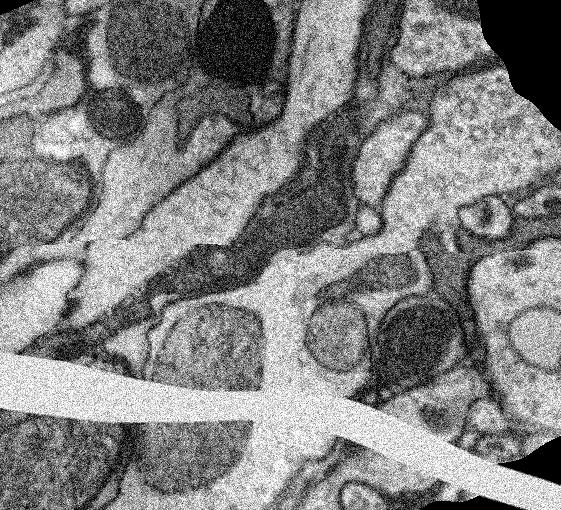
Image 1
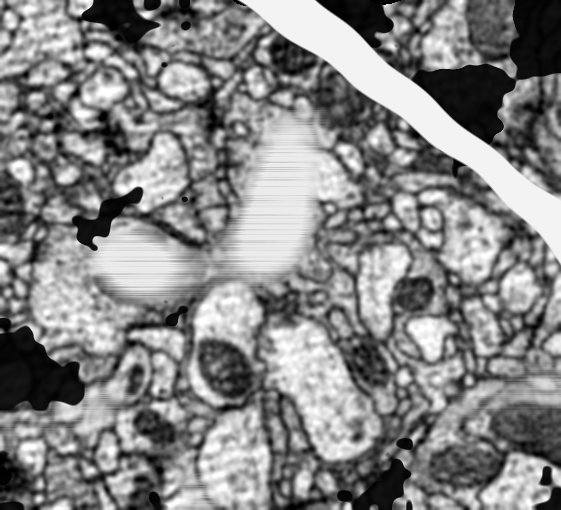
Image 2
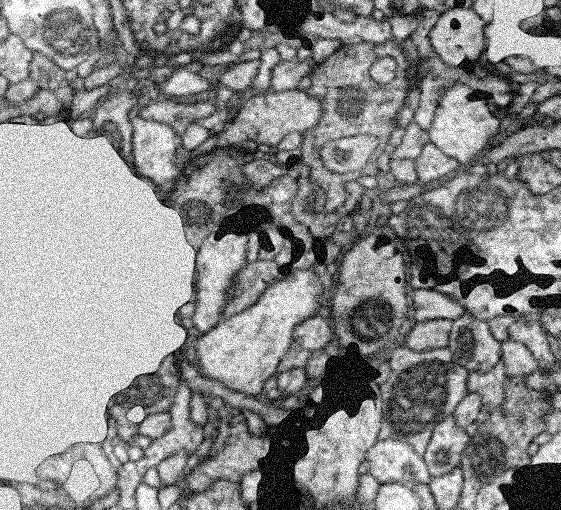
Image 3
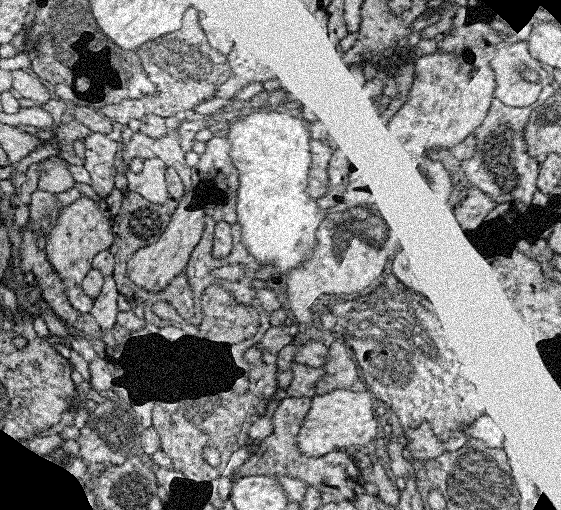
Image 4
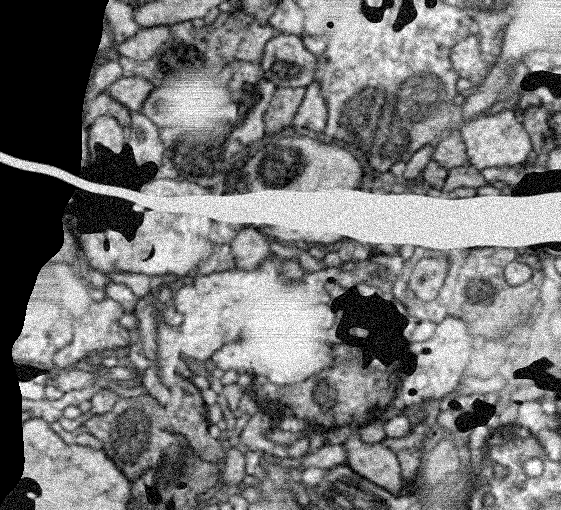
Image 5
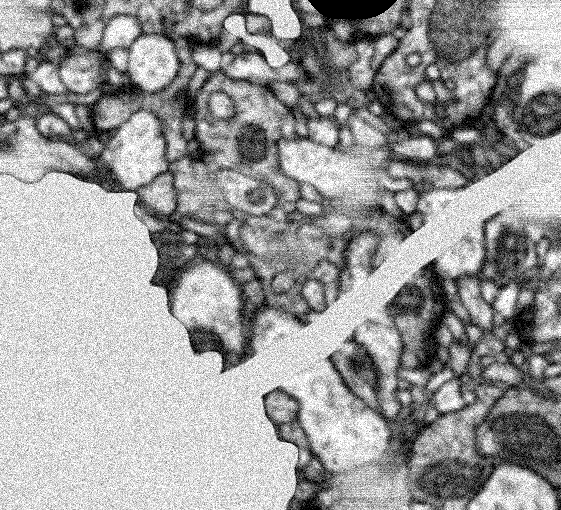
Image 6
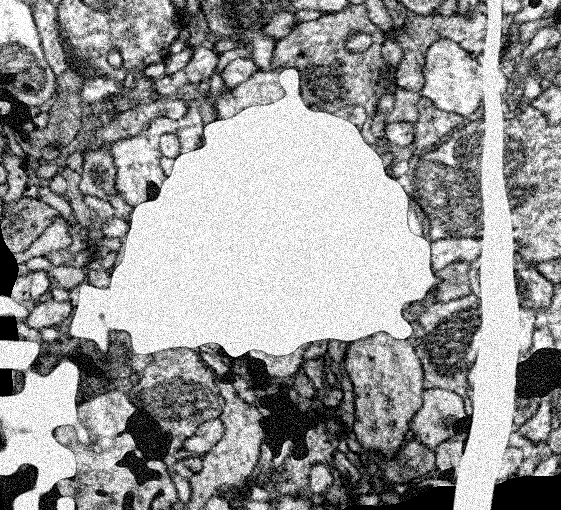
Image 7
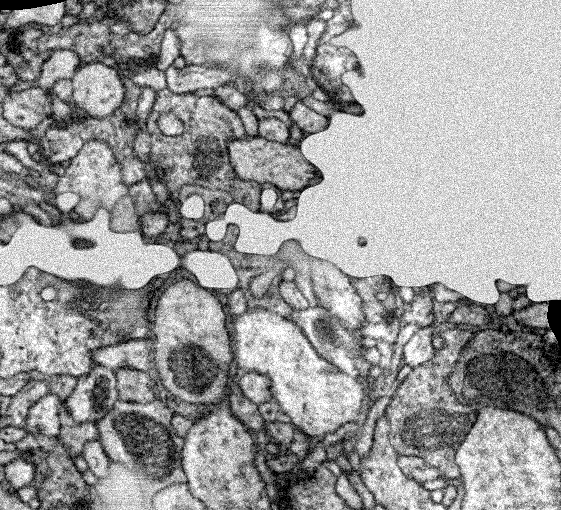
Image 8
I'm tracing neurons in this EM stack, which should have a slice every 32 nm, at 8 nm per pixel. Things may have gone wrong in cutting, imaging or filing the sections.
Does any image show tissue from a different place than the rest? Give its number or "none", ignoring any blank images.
1

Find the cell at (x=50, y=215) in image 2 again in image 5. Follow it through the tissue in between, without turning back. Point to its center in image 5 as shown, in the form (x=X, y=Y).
(x=465, y=57)

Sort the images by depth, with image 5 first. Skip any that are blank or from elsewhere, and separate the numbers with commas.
5, 3, 6, 8, 7, 4, 2

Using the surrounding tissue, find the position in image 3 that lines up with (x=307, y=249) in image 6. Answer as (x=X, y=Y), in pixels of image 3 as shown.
(x=284, y=200)

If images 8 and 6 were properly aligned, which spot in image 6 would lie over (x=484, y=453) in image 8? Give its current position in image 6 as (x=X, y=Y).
(x=494, y=507)

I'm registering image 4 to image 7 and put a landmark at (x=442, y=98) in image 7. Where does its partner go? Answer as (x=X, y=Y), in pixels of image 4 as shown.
(x=333, y=399)

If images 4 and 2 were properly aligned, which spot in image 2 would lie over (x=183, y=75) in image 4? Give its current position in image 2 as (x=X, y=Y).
(x=452, y=455)

